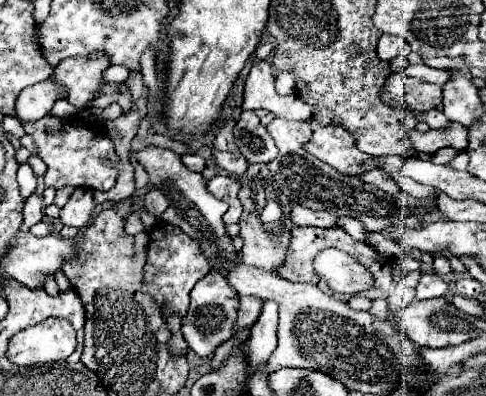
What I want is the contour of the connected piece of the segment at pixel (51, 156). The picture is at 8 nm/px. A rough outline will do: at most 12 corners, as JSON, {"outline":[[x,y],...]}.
{"outline":[[76,117],[24,123],[46,187],[110,191],[114,143]]}

